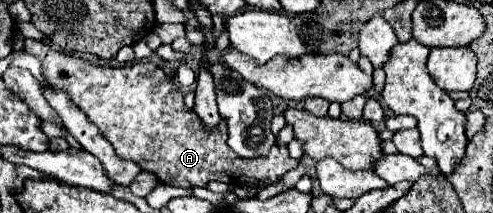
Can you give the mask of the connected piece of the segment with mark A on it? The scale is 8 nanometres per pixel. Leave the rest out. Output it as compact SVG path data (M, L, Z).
M34 38L24 40L24 50L40 60L44 82L54 92L68 92L70 100L100 128L120 158L140 164L142 170L152 172L164 184L190 188L220 180L230 186L264 188L298 166L298 162L288 156L286 146L274 146L268 156L254 160L234 156L226 144L226 124L214 132L206 132L202 124L198 124L198 116L186 110L182 92L176 90L164 70L152 62L132 62L120 68L94 66L74 54L56 52Z

